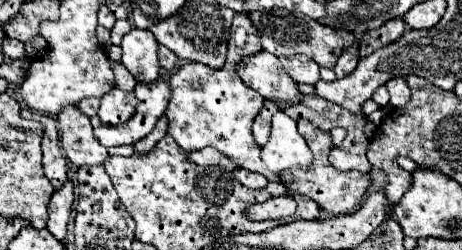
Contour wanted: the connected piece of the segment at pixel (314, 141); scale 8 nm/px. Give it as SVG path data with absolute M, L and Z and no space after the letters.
M298 121L298 133L304 137L304 141L308 143L310 151L312 151L312 167L310 169L292 169L292 171L284 171L282 183L286 185L286 189L290 191L300 191L304 195L308 195L314 203L318 203L320 209L324 209L330 215L346 215L350 213L366 195L368 187L370 187L370 175L368 173L358 173L358 171L338 171L328 163L328 153L334 147L332 137L328 131L322 131L318 127L314 127L310 121Z

